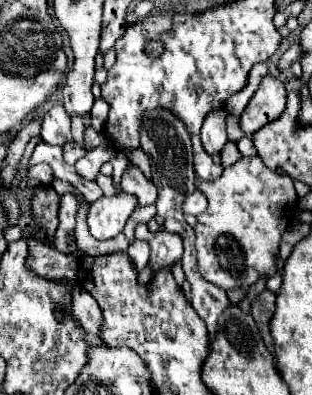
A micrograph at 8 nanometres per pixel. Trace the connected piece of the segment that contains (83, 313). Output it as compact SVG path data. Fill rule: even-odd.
M82 287L74 289L74 317L82 323L82 327L88 333L100 335L102 331L102 311L98 307L98 301Z

